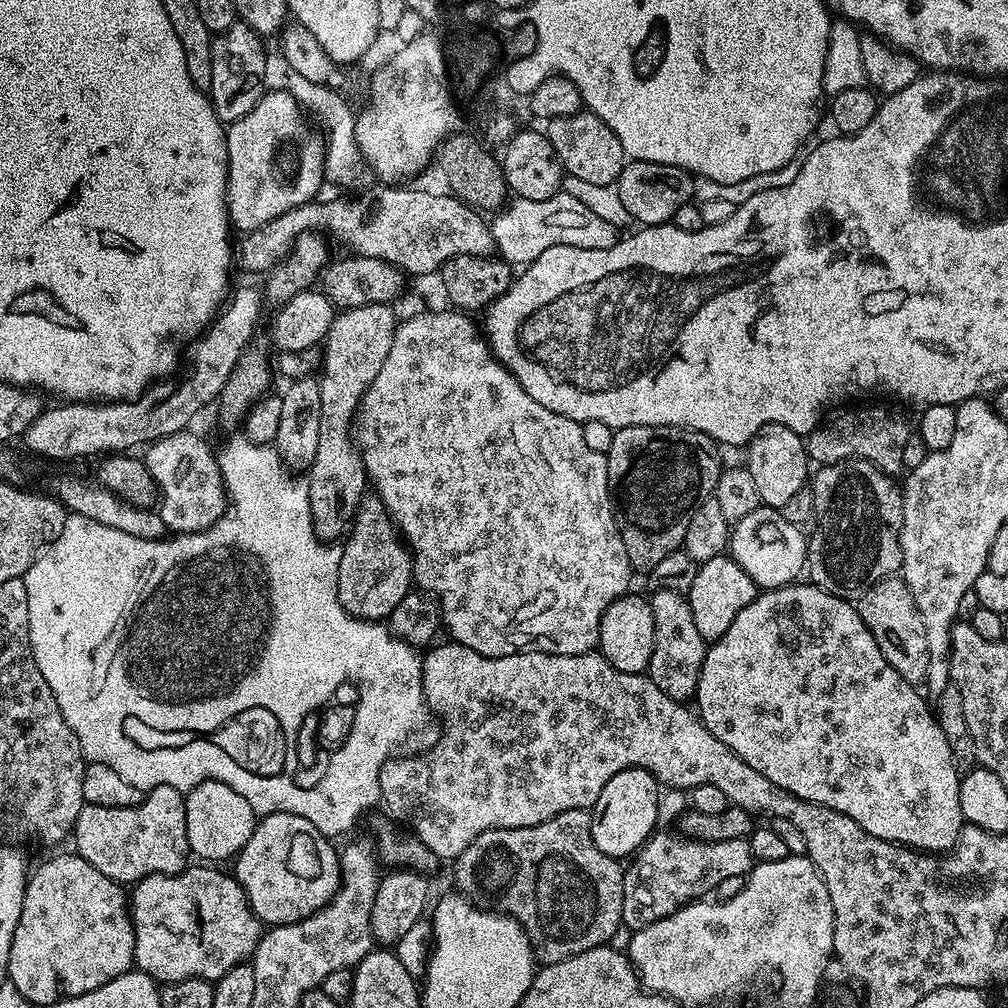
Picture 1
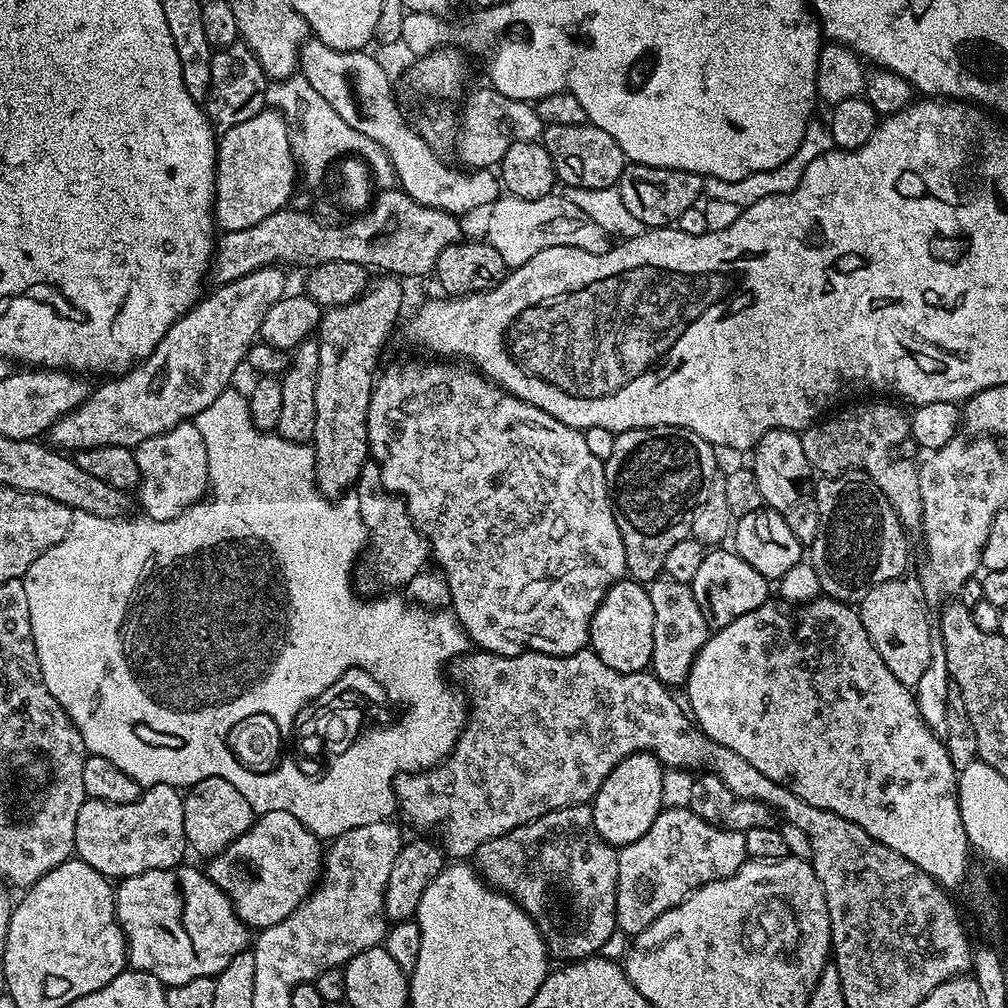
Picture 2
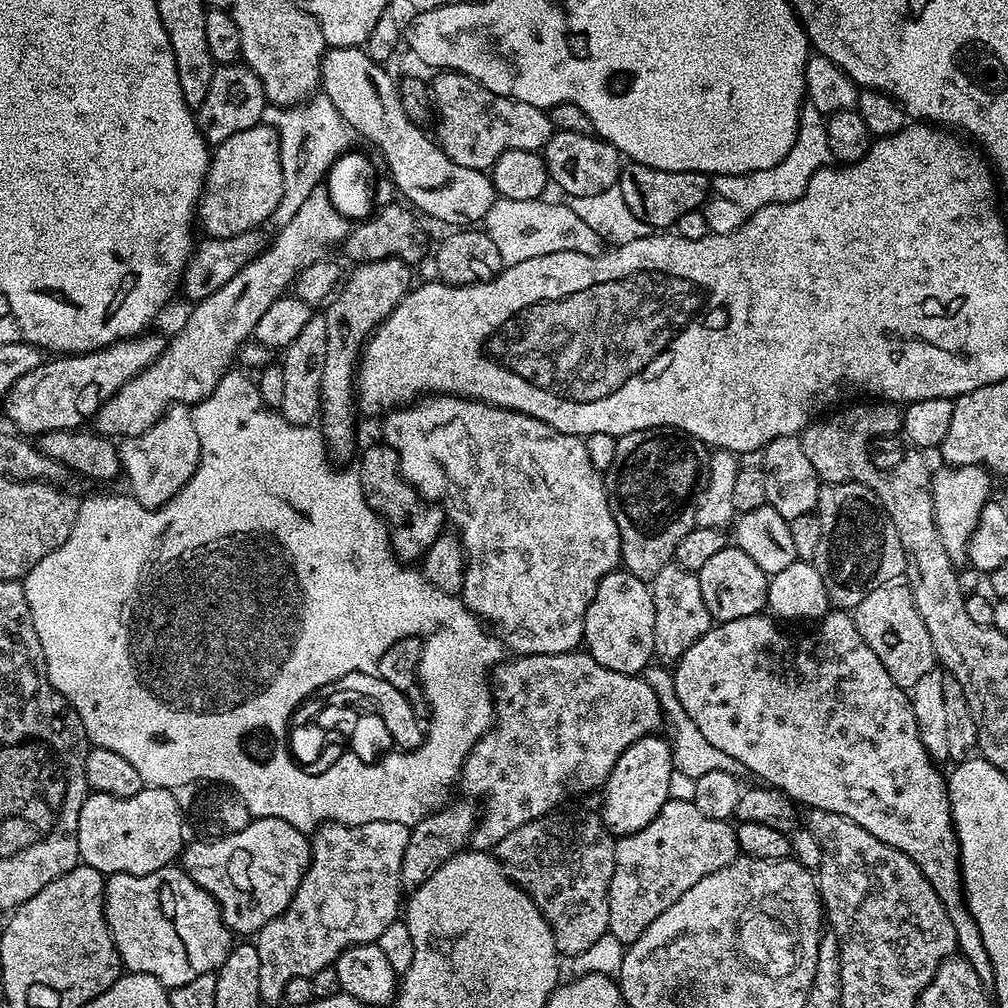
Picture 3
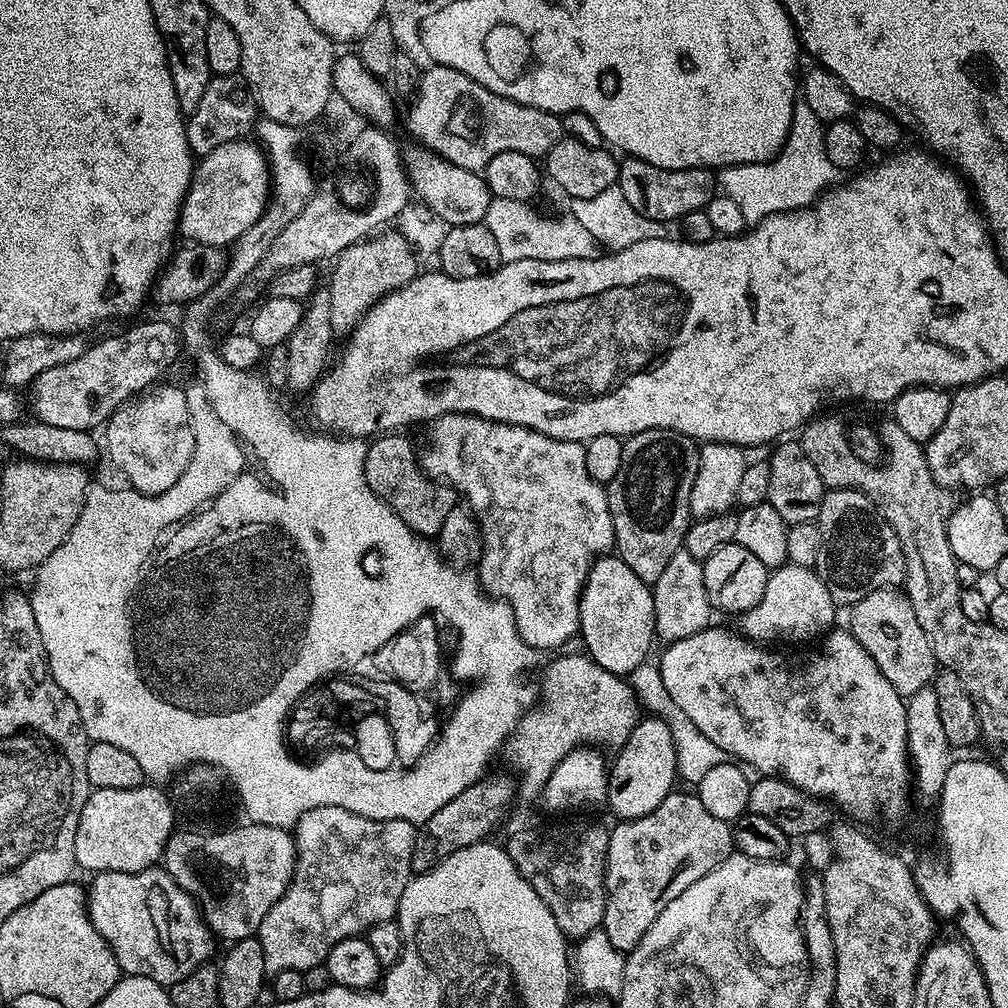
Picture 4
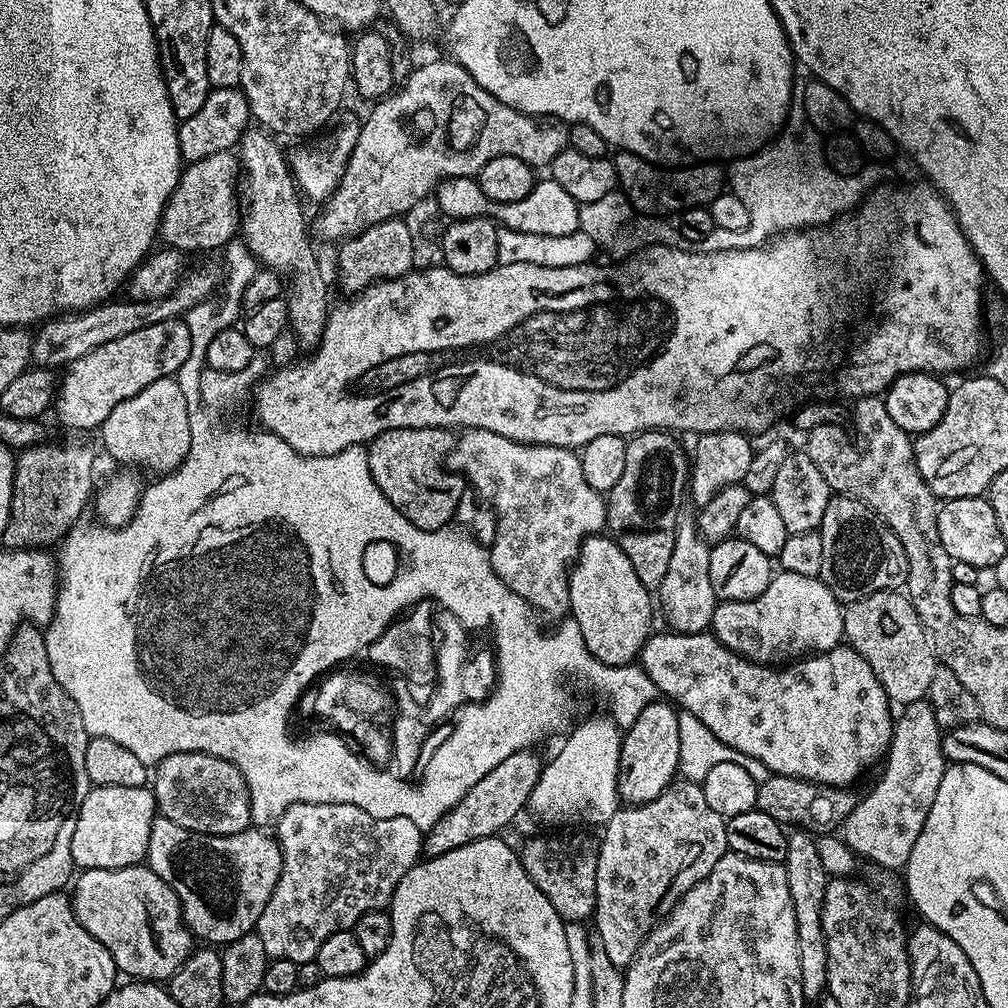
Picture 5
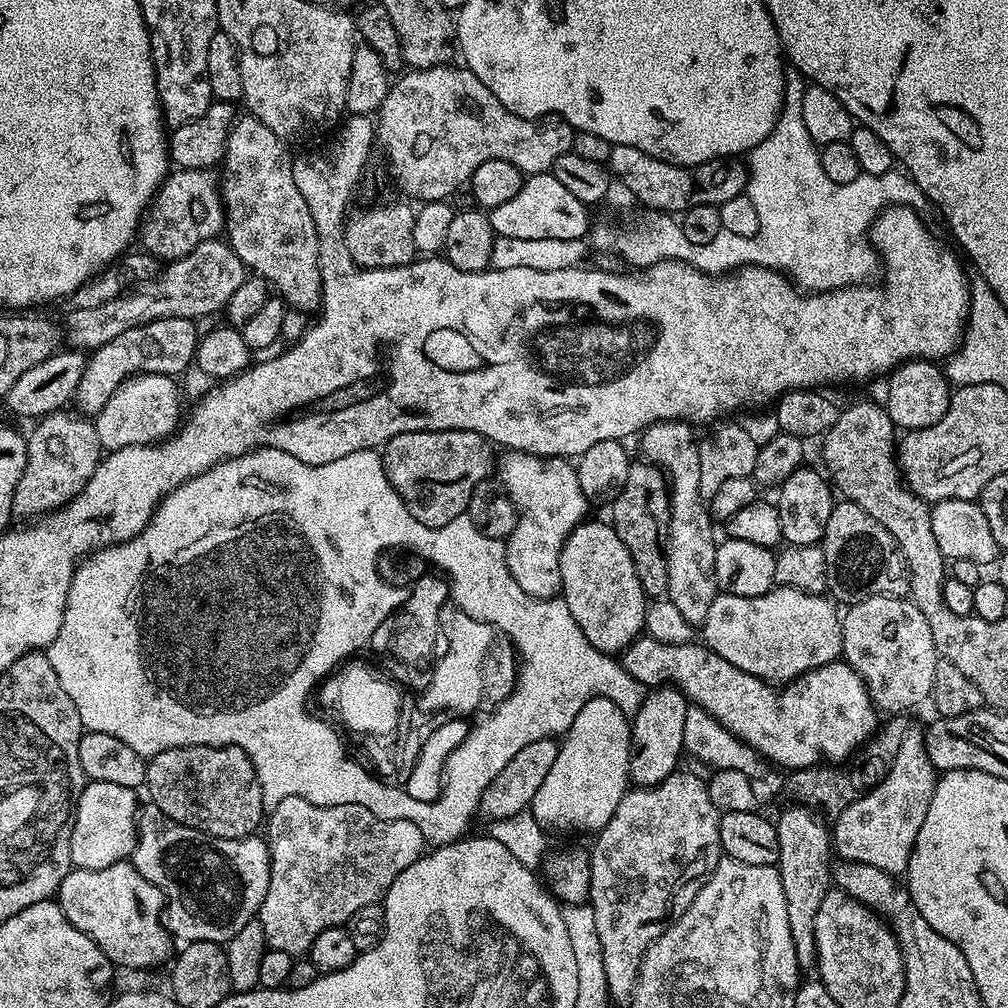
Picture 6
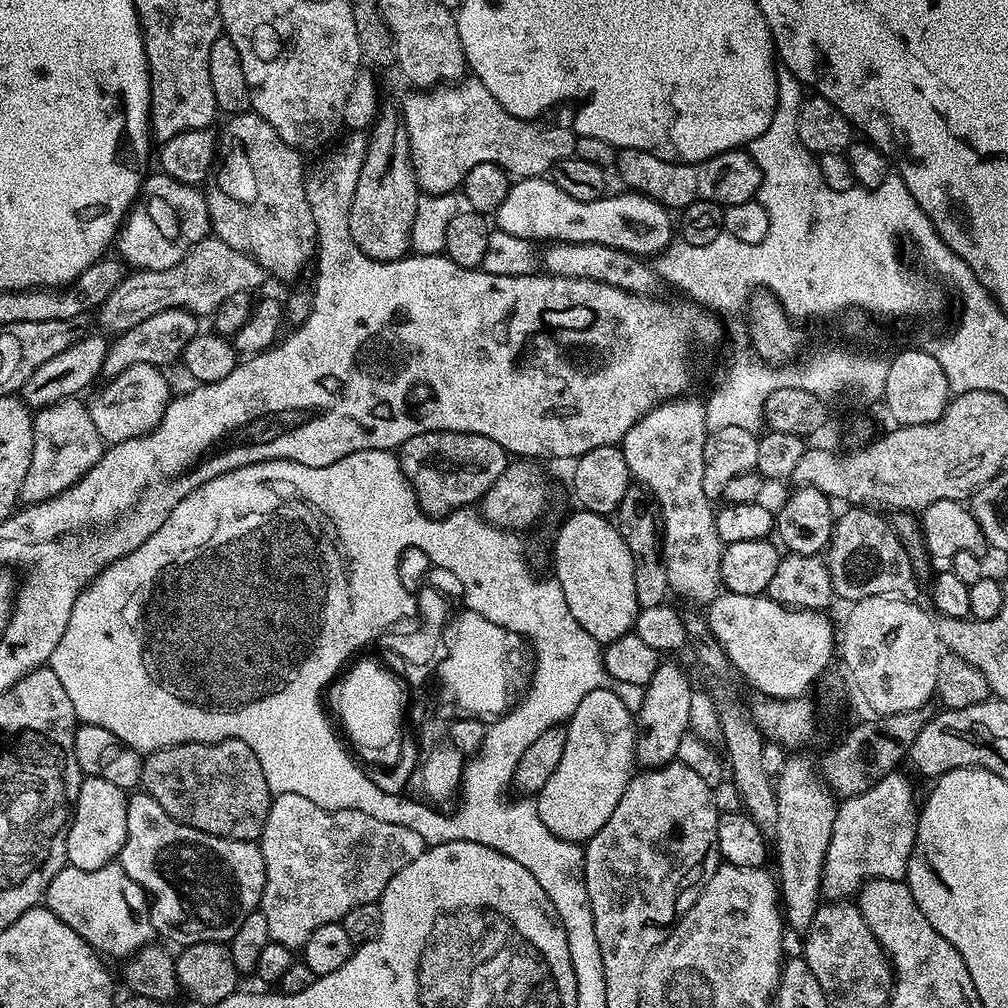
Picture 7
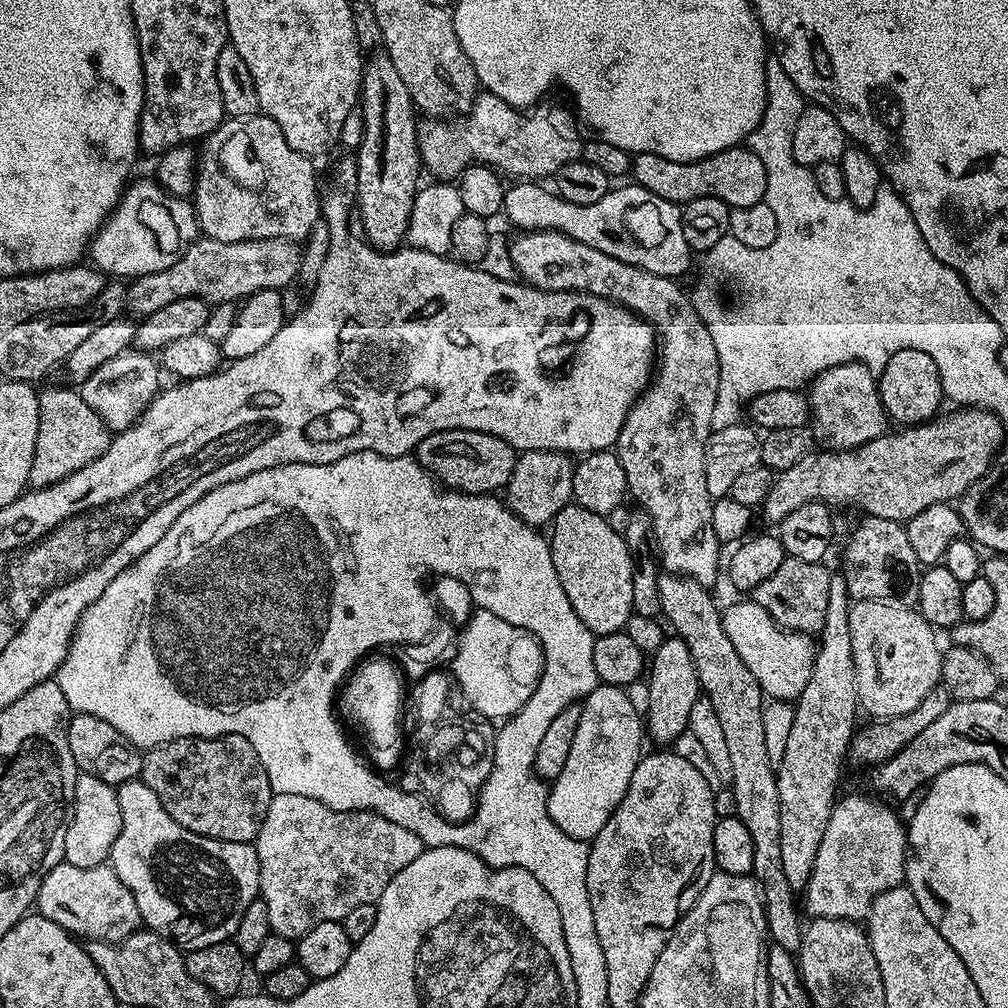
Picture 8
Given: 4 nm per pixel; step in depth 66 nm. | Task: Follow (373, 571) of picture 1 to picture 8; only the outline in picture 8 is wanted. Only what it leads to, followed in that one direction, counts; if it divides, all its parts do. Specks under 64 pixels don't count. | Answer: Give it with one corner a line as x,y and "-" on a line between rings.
446,430
430,434
416,448
414,458
431,472
443,487
471,496
496,494
507,489
514,474
517,458
516,449
502,438
489,432
471,432
470,430

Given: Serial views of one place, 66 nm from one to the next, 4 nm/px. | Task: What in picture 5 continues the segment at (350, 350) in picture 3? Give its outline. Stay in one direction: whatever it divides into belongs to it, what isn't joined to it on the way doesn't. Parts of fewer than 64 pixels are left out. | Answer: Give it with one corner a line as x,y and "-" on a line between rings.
404,218
378,222
356,236
349,236
339,245
340,253
336,264
340,267
340,284
348,294
359,294
377,280
393,280
413,271
416,248
412,245
413,232
409,230

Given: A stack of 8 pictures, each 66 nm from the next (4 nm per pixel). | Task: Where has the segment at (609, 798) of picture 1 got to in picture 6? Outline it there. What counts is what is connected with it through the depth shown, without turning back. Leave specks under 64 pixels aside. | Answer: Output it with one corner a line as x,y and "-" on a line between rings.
656,686
645,695
642,706
631,717
632,749
628,763
628,779
633,785
641,788
652,788
663,782
671,772
677,771
676,764
684,752
684,731
686,730
686,710
690,706
687,696
683,696
676,688
671,686

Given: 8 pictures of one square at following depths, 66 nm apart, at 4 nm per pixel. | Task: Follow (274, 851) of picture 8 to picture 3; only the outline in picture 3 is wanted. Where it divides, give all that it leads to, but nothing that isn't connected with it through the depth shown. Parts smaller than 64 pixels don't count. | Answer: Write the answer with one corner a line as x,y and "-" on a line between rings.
366,822
365,824
320,825
310,836
312,856
308,869
286,910
278,914
260,932
255,933
258,950
258,990
261,1001
283,1001
286,982
290,978
311,977
318,970
331,968
342,950
359,944
375,944
382,930
393,924
402,912
402,854
406,854
409,825
402,822

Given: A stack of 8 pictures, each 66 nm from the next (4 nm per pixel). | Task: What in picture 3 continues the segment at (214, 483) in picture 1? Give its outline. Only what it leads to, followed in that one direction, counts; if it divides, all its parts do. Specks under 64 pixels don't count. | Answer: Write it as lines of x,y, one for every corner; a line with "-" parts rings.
173,404
164,411
164,417
150,430
131,438
124,438
118,444
120,467
128,475
130,494
139,504
147,508
160,508
188,484
200,461
198,430
194,430
191,411
185,405

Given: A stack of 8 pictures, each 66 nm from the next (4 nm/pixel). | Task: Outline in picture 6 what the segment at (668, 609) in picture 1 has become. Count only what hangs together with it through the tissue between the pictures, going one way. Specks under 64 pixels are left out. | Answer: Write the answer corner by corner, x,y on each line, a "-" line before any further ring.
658,420
639,433
640,452
645,461
655,464
666,474
670,498
670,522
668,523
668,583
667,599
678,606
686,622
700,626
709,613
710,604
717,596
714,578
714,558
718,535
712,529
714,517
709,505
698,490
698,436
692,433
693,425
683,420

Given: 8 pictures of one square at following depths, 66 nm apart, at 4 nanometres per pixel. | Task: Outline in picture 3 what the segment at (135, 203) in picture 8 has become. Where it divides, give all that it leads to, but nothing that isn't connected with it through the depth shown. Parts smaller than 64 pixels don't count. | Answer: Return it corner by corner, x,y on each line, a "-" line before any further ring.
259,123
255,124
250,130
242,130
238,134
226,138
226,142
215,145
214,151
211,153
208,161
208,177
204,180
204,190
200,193
200,203
198,205
198,224
205,228
207,235
211,238
234,238
234,234
242,234
259,229
260,224
267,225
271,221
275,207
278,206
280,197
282,196
282,164
279,161
279,136
269,125

